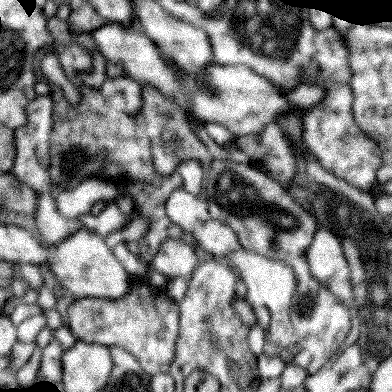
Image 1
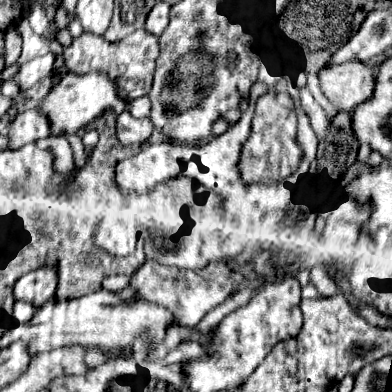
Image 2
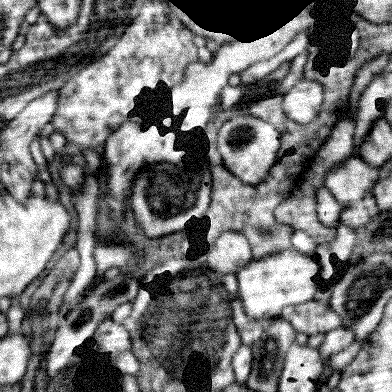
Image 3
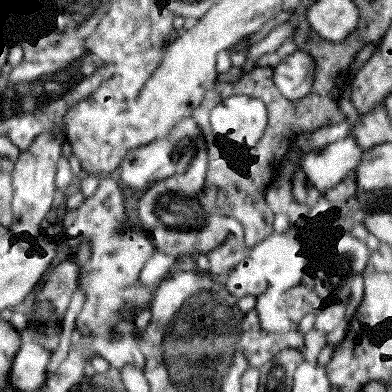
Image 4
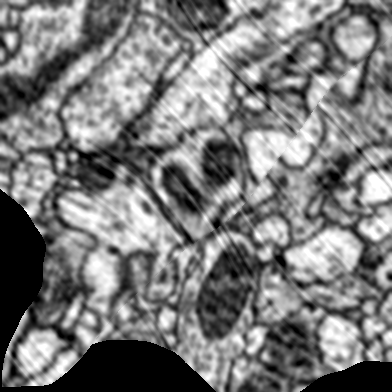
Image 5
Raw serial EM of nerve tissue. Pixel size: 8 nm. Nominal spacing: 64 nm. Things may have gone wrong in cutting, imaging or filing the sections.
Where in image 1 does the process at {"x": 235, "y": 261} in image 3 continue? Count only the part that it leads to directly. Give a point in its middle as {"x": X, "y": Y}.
{"x": 175, "y": 258}

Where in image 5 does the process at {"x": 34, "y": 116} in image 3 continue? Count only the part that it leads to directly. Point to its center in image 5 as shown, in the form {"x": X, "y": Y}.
{"x": 33, "y": 175}

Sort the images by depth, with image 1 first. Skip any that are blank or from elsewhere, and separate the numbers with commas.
1, 2, 5, 4, 3

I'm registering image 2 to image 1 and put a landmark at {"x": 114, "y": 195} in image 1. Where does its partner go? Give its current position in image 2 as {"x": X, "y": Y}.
{"x": 66, "y": 173}

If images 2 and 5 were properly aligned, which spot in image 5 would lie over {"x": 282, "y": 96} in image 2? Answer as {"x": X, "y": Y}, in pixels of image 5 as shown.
{"x": 157, "y": 294}

